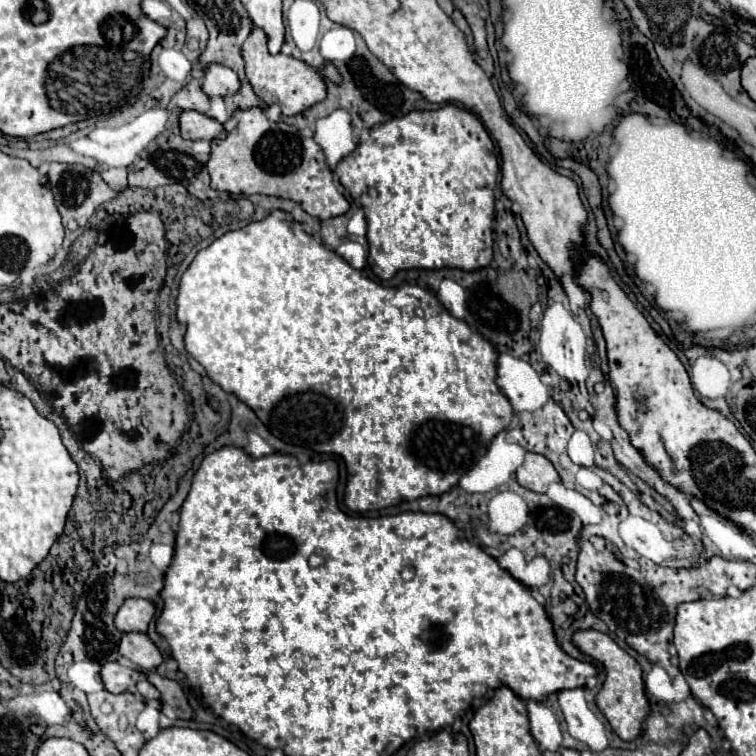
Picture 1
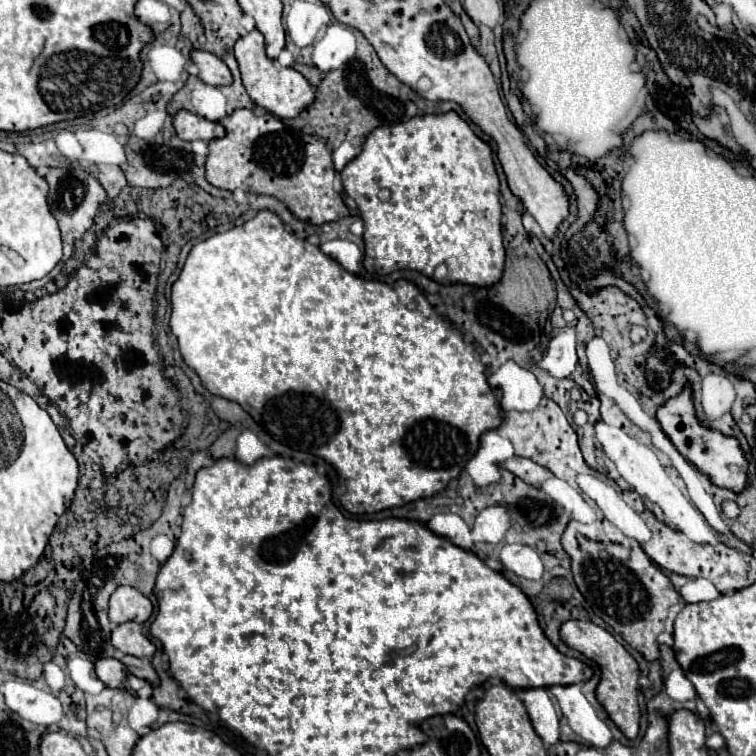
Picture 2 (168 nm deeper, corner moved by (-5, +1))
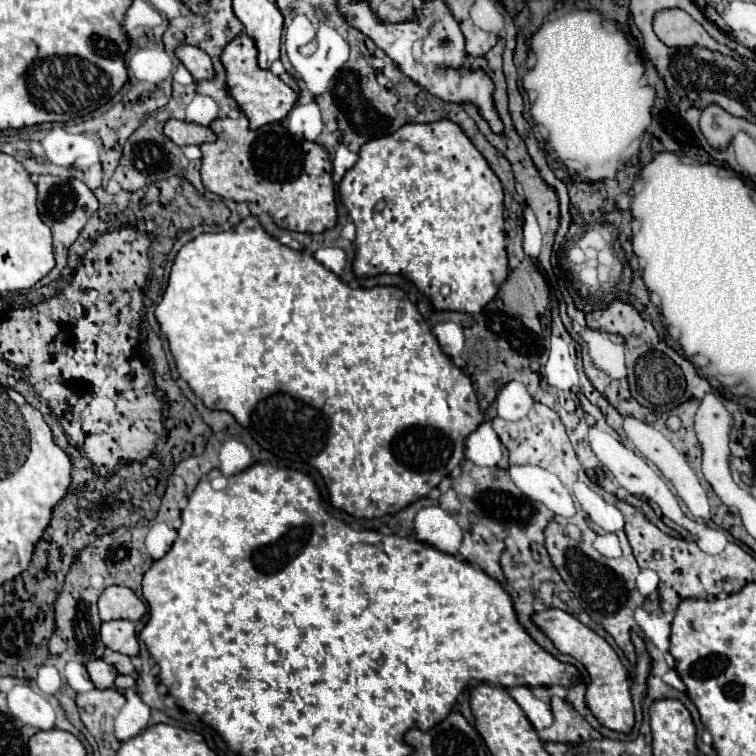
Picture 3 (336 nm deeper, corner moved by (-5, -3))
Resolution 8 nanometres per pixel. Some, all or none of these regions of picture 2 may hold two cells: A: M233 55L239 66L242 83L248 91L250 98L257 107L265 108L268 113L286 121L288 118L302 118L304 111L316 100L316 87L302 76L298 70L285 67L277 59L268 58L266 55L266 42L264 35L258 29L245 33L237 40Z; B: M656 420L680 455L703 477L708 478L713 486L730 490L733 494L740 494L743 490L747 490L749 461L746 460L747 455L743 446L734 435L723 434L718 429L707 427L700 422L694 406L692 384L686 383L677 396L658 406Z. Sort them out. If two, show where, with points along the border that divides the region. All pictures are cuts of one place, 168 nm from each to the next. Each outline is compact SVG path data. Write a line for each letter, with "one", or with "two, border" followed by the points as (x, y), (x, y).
A: one
B: one

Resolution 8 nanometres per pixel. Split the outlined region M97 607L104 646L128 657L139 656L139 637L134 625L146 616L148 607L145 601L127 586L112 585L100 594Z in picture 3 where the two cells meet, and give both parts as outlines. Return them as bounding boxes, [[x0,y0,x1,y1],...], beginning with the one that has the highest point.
[[97,586,148,623],[100,620,140,657]]

